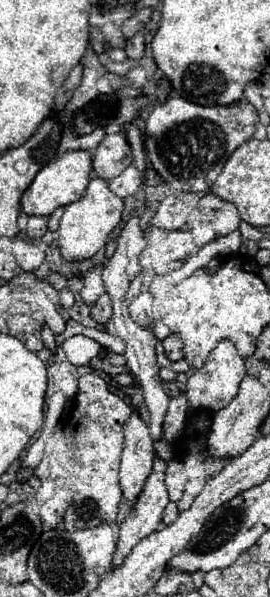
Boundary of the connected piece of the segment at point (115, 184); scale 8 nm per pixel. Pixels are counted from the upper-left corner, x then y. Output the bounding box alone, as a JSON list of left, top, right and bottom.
[110,166,144,198]

